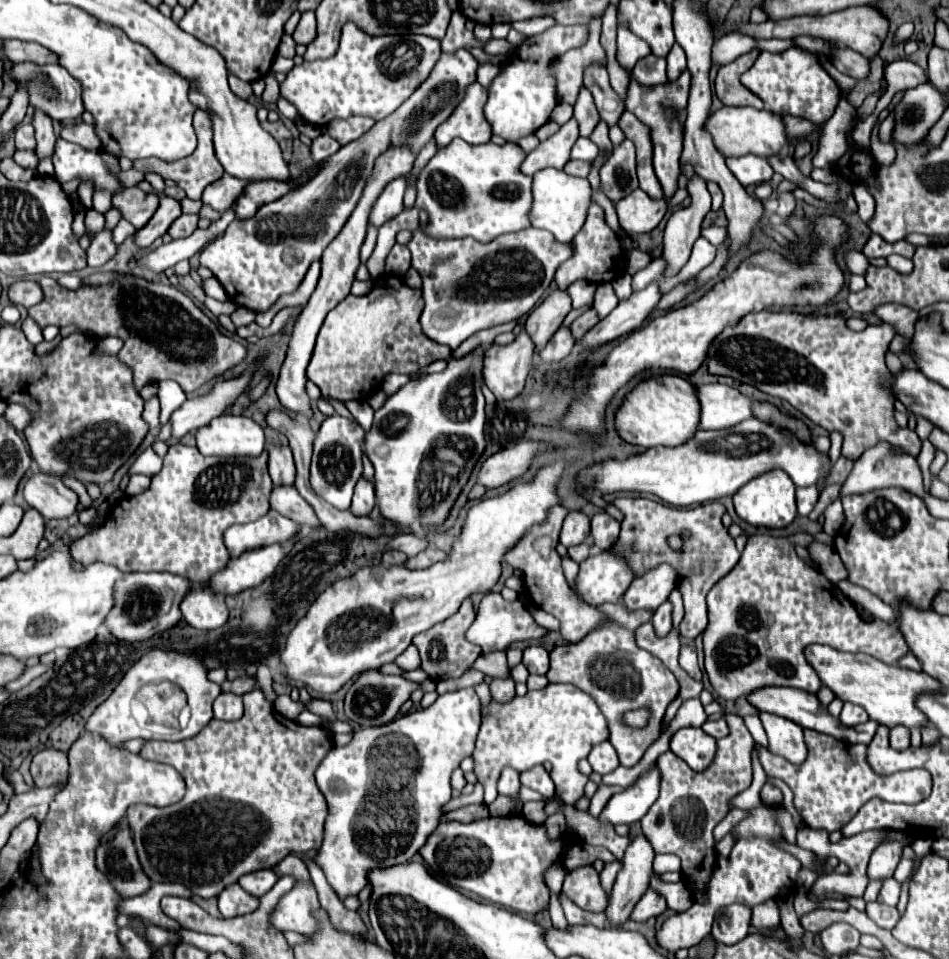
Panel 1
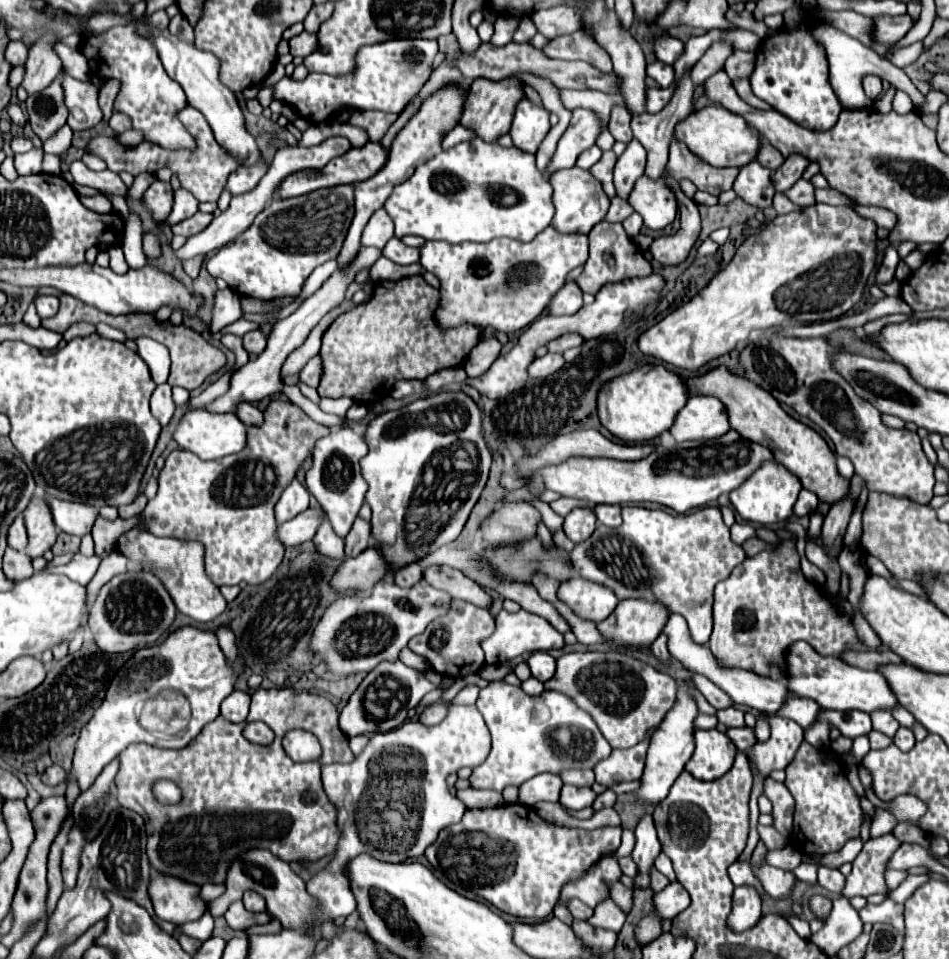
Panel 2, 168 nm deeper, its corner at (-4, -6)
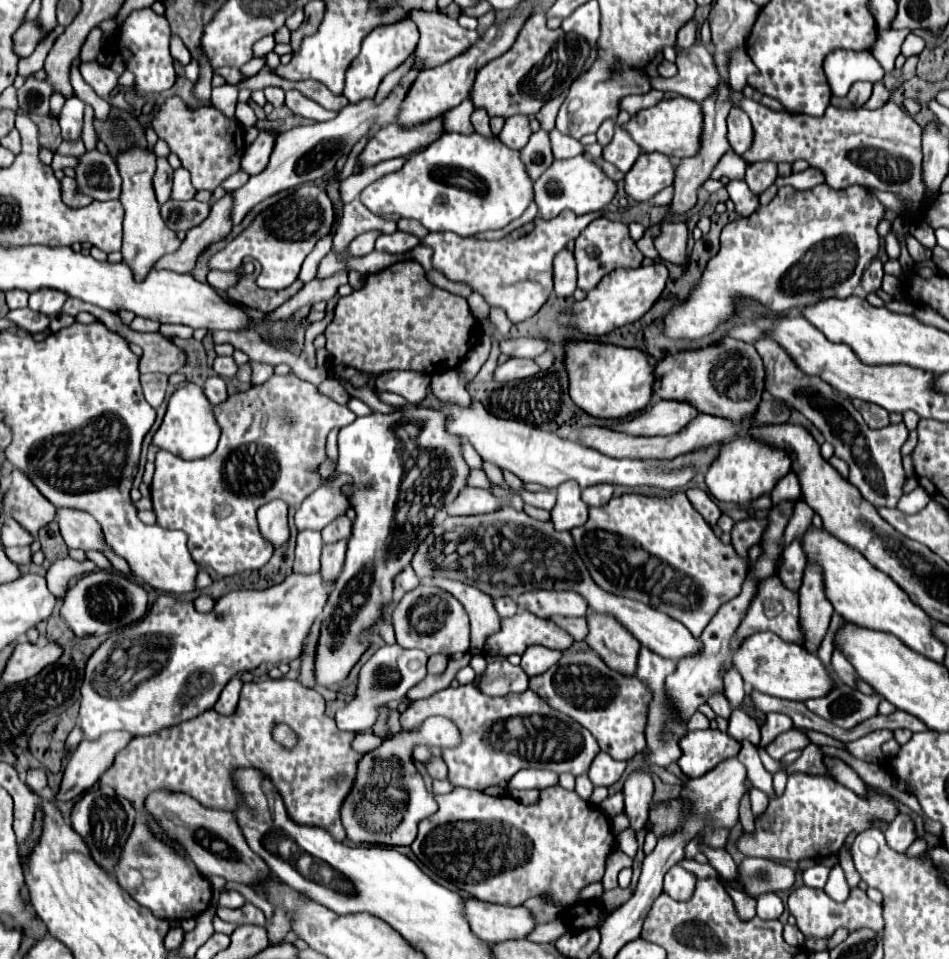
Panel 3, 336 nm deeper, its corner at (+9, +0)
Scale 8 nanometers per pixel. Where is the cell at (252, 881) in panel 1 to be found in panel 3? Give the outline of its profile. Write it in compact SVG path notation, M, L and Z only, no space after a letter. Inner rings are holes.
M231 889L231 891L223 891L223 893L221 893L221 899L219 899L219 903L217 903L215 907L231 907L231 909L239 909L239 907L245 905L245 903L247 903L247 899L245 899L239 891Z

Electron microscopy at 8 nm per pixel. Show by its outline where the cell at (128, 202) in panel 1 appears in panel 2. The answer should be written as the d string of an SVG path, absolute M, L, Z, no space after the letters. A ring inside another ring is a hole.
M154 181L150 189L144 193L144 203L148 205L154 221L162 221L170 215L172 203L174 203L174 191L172 185L166 181Z

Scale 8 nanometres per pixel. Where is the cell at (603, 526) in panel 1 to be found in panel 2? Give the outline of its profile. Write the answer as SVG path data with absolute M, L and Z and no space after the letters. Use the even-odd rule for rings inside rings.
M596 505L594 507L594 513L596 513L598 521L602 525L608 525L608 527L616 527L616 525L622 523L620 511L622 511L620 505Z

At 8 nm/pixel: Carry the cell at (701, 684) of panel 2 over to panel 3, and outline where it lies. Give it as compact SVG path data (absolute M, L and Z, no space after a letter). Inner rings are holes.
M713 693L713 697L709 697L707 703L709 703L709 707L711 707L717 715L729 719L729 715L731 715L731 707L729 707L729 701L725 699L723 693Z

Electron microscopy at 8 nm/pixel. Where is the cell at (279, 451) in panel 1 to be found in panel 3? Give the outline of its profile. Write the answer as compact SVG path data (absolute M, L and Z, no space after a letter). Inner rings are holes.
M273 499L267 505L263 505L257 511L257 523L261 527L261 533L275 545L283 545L289 539L289 529L287 529L287 509L285 501Z

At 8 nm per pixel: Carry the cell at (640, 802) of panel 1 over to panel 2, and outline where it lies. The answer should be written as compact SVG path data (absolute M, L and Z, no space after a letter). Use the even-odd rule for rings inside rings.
M684 679L678 683L676 701L674 701L672 709L666 713L666 719L658 725L658 729L654 731L654 735L650 739L646 769L642 775L642 787L636 791L638 799L642 799L646 803L660 803L660 799L664 799L668 795L674 779L678 779L678 775L684 771L686 761L694 753L694 731L696 731L694 719L698 717L700 711L698 711L696 701L692 699L692 689L696 689L692 679Z

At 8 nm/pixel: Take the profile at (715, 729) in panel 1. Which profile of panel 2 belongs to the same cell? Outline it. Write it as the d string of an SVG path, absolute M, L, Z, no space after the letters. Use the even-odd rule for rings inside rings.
M740 727L740 729L728 729L726 733L734 745L740 749L740 751L746 751L750 749L752 745L756 745L756 733L752 727Z

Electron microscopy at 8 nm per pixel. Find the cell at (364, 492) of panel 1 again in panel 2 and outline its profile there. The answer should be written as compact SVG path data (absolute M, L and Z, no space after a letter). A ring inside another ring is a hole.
M358 517L358 519L354 521L352 531L346 535L344 543L346 543L346 547L344 547L346 557L356 557L356 555L360 555L360 553L370 545L370 523Z

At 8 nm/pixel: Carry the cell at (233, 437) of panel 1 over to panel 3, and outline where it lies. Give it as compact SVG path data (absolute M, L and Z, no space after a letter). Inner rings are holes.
M187 383L171 395L163 423L157 429L157 433L153 435L153 443L183 459L199 459L199 457L207 457L209 453L215 451L219 433L221 433L221 427L217 425L217 419L213 417L213 405L205 397L203 389L195 383Z

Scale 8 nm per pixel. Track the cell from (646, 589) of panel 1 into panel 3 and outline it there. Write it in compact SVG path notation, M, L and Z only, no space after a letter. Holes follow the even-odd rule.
M589 613L587 629L585 643L599 653L611 669L627 675L635 673L641 643L615 617L609 613Z

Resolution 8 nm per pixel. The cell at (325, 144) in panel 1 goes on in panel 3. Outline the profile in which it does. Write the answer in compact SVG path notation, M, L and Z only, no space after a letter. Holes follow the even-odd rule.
M395 87L393 93L379 107L373 105L373 99L359 101L357 105L347 105L345 109L341 109L339 115L331 121L313 123L313 125L307 125L307 127L295 127L295 129L289 129L289 131L281 133L275 147L273 147L273 153L271 153L271 159L269 159L265 171L261 171L259 175L249 177L249 181L243 187L229 193L231 199L233 199L233 205L231 205L233 225L239 225L245 219L245 215L257 203L261 203L263 199L267 199L267 197L271 197L279 191L293 189L293 187L297 187L305 181L315 181L315 179L331 175L333 169L335 169L337 159L341 155L349 153L353 149L353 145L363 135L367 135L373 125L383 127L383 125L389 125L395 119L397 111L399 111L399 103L403 101L405 93L407 93L407 89Z

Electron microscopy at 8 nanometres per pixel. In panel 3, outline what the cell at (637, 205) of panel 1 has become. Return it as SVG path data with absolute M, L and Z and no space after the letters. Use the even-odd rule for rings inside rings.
M641 153L625 175L625 193L635 203L647 203L661 189L673 183L673 161L663 153Z

